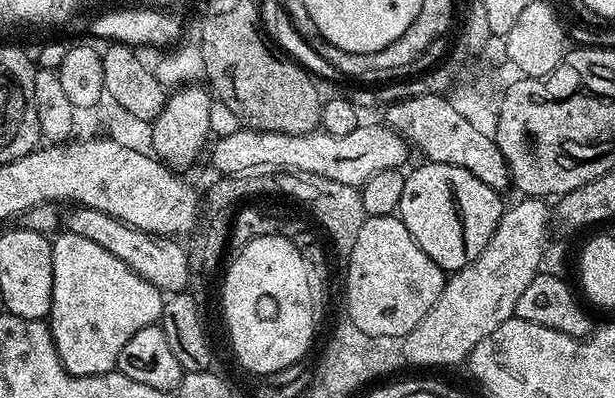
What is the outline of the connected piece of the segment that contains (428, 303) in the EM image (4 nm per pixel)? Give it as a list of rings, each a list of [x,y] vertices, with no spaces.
[[[397,214],[384,217],[369,217],[356,237],[356,245],[348,256],[346,267],[346,311],[348,318],[358,329],[376,337],[405,337],[436,305],[440,293],[444,289],[448,275],[441,267],[416,245],[412,233],[398,218]]]

